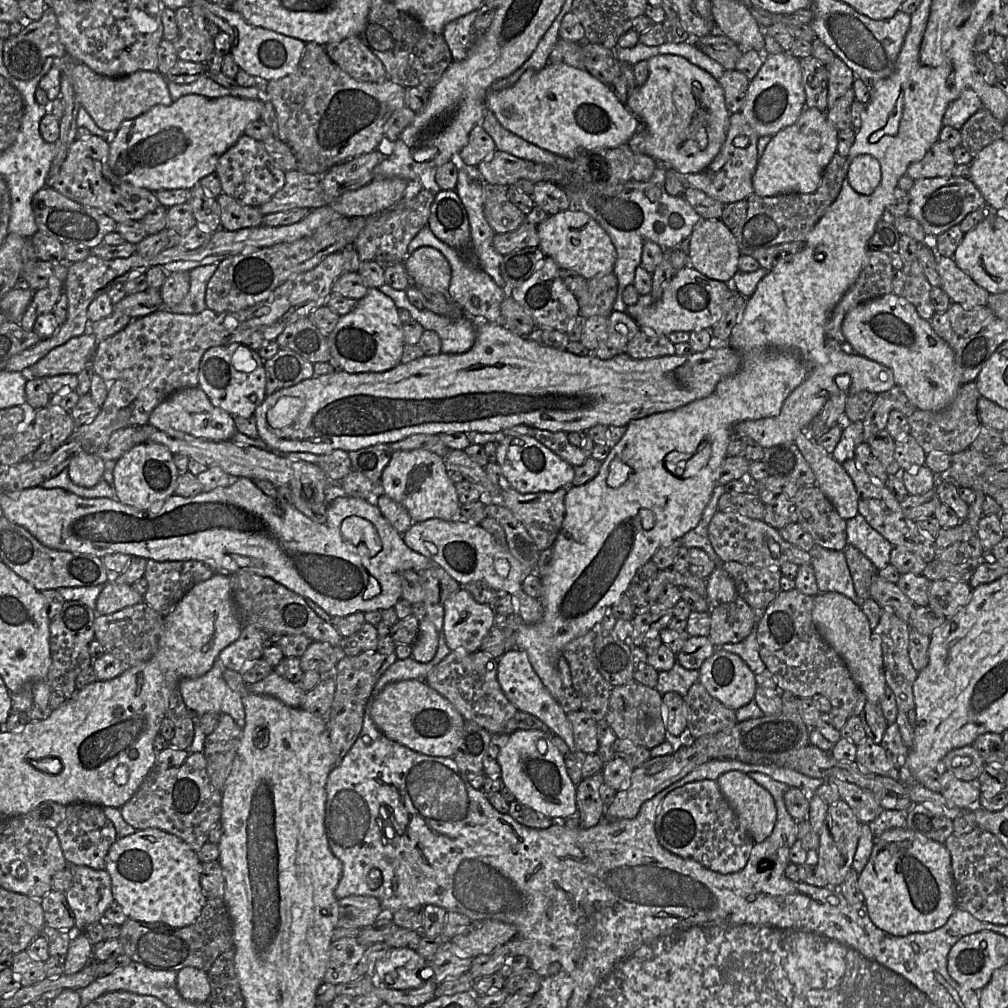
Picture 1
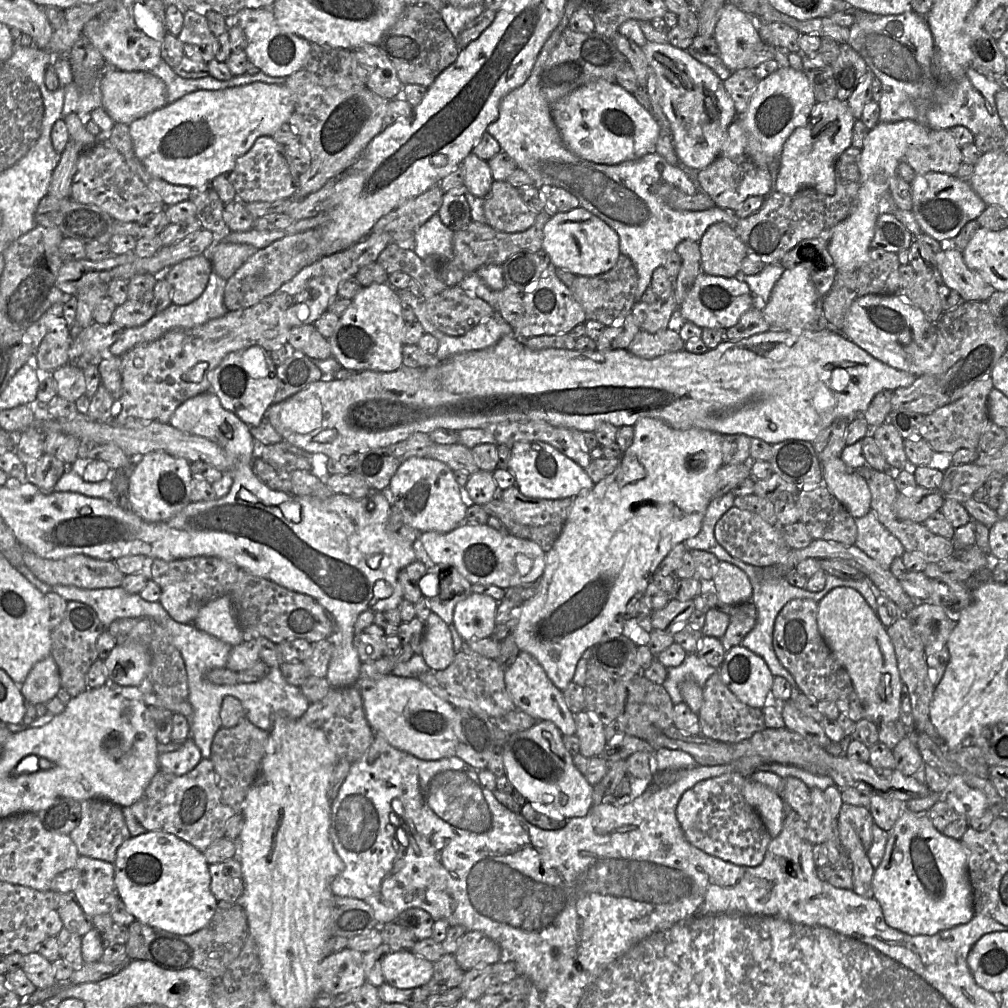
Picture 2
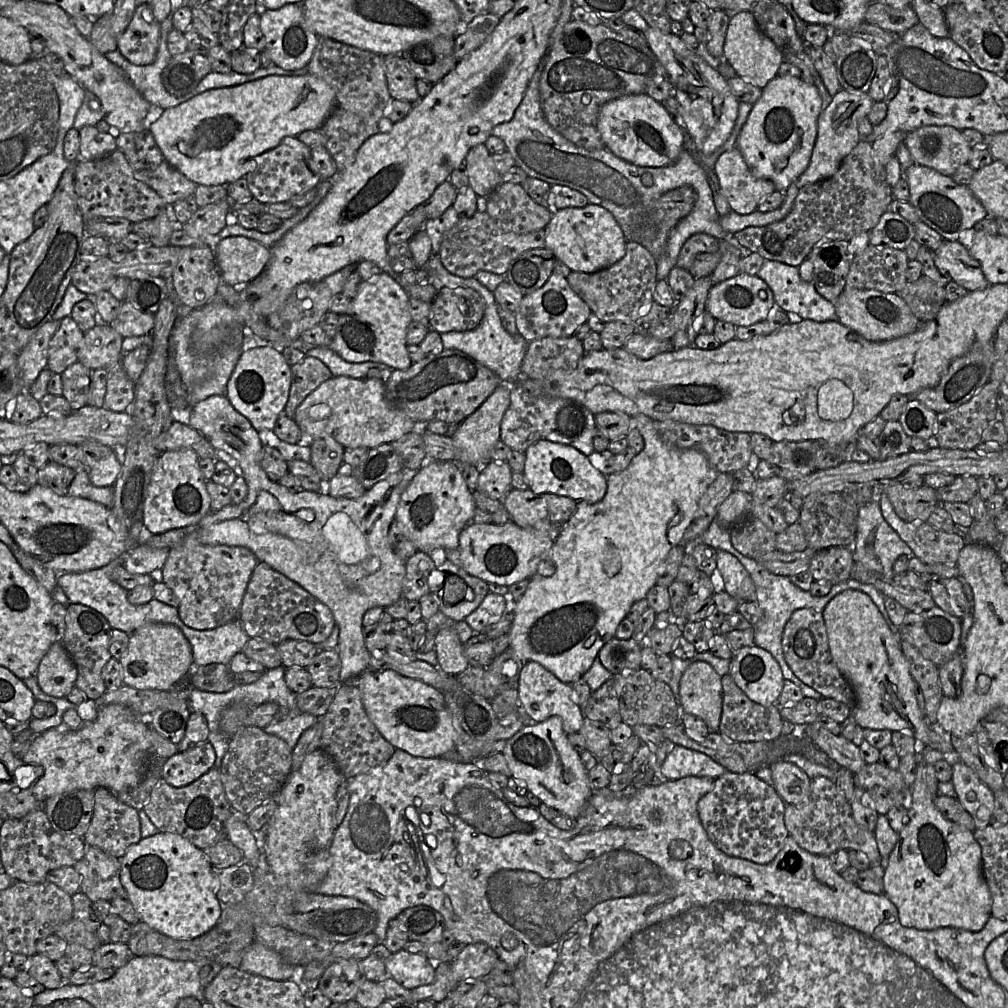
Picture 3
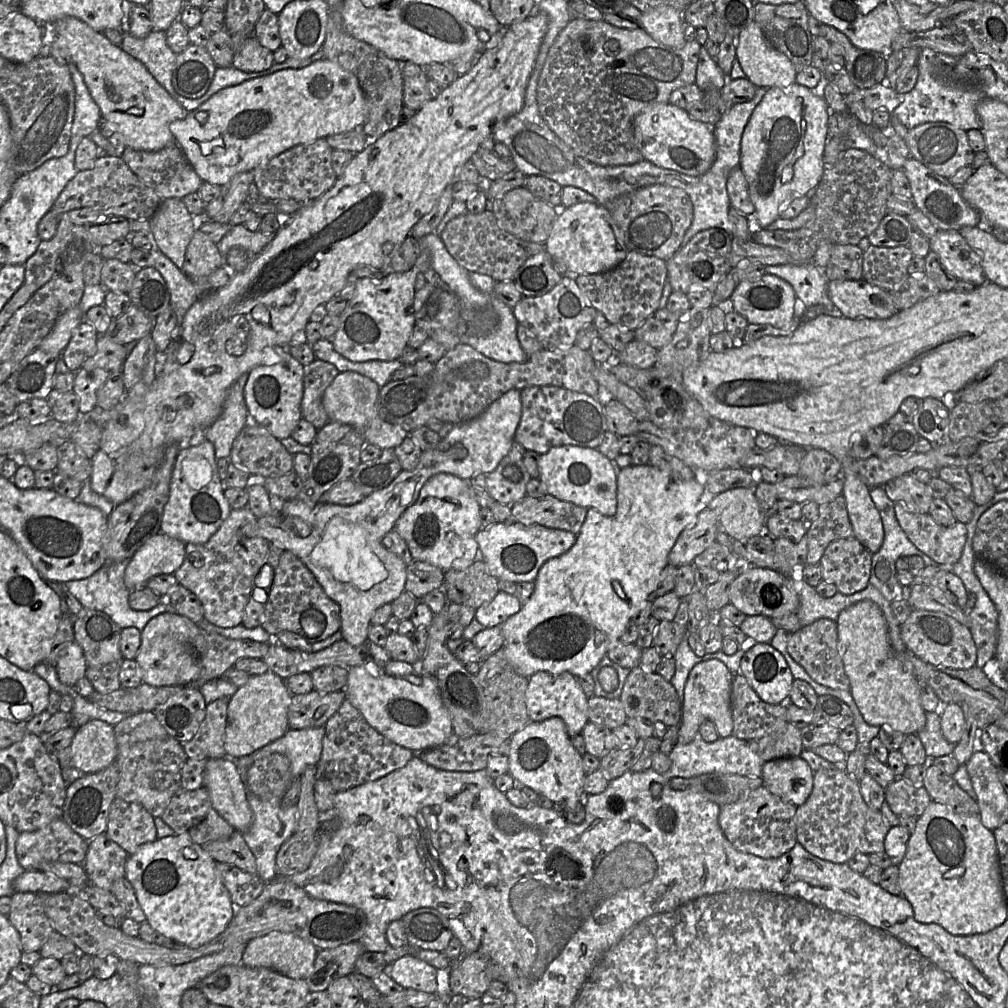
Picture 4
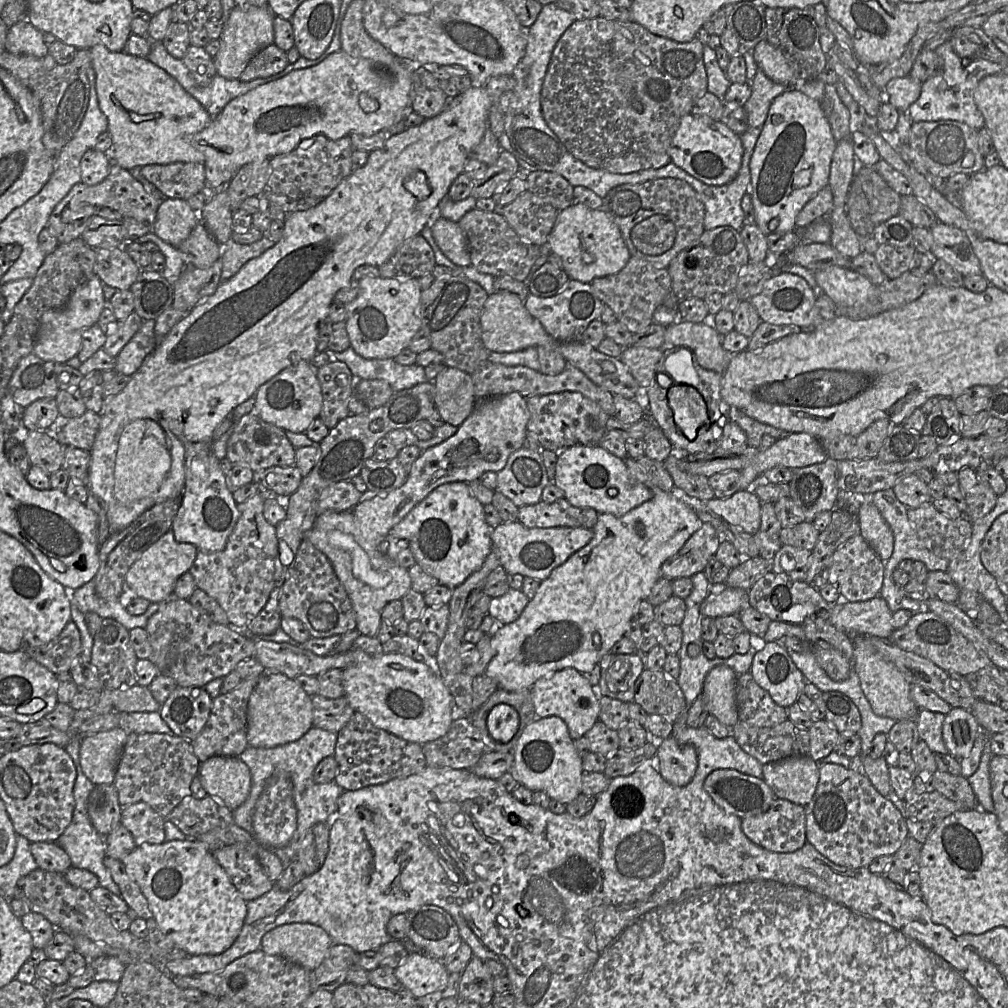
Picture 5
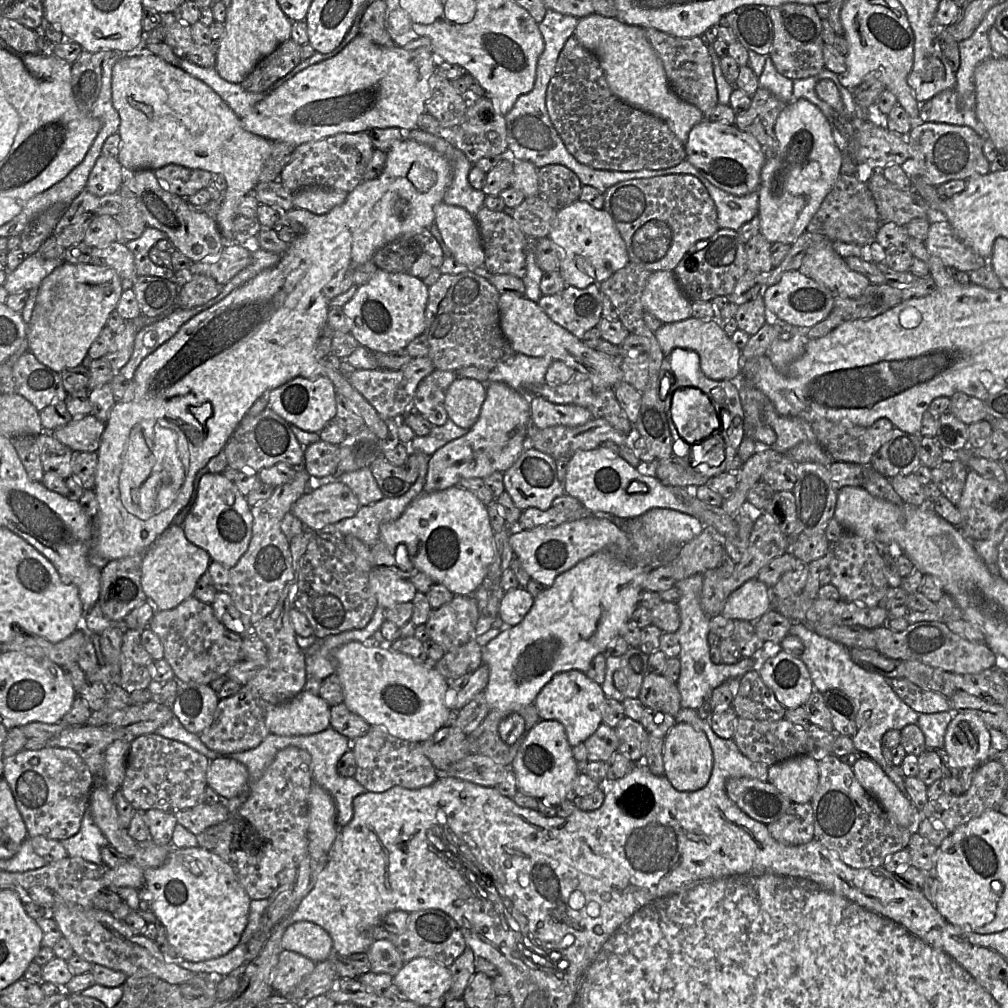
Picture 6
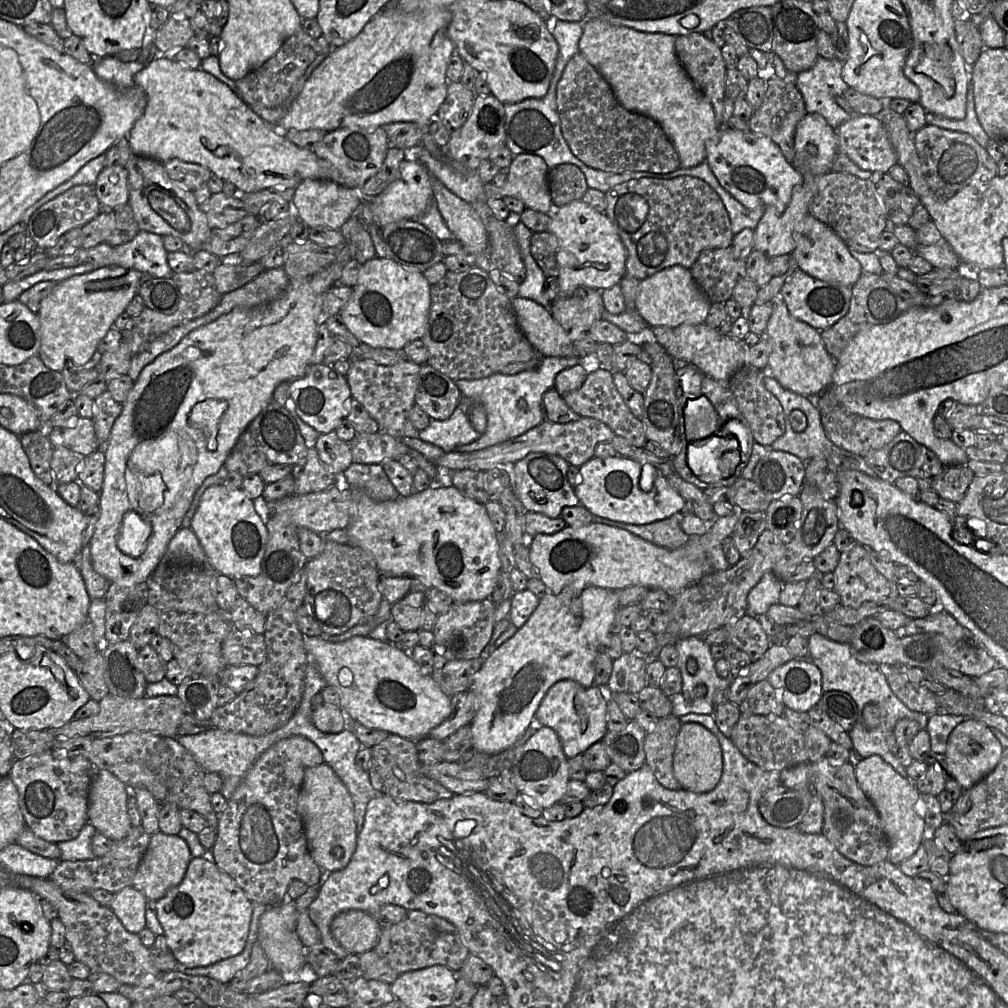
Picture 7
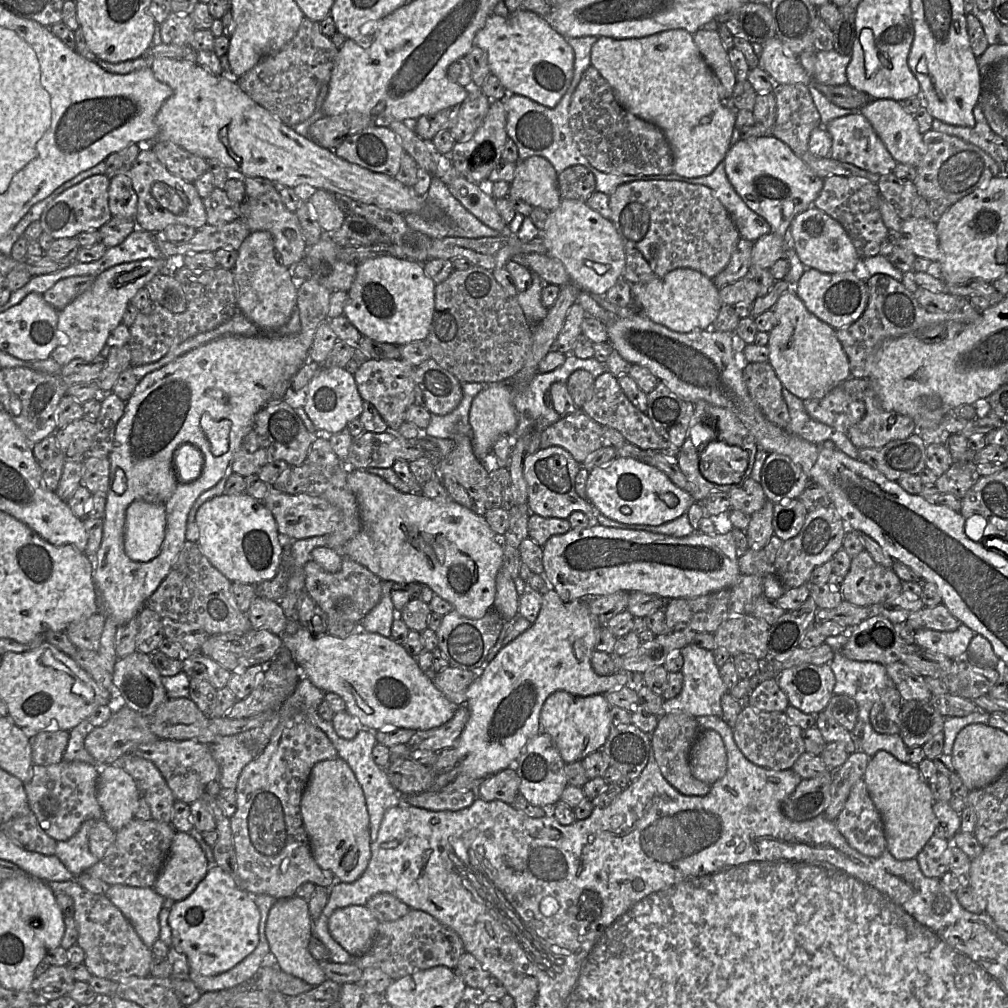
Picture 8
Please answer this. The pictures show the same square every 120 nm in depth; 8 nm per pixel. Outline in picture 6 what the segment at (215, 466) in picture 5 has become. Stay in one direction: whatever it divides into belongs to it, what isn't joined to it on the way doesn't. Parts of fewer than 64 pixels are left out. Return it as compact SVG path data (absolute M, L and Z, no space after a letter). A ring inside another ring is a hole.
M206 473L199 480L195 503L186 515L181 527L186 538L194 545L205 550L212 561L230 568L237 564L249 546L253 525L253 516L250 508L246 496L240 493L233 482L222 474Z

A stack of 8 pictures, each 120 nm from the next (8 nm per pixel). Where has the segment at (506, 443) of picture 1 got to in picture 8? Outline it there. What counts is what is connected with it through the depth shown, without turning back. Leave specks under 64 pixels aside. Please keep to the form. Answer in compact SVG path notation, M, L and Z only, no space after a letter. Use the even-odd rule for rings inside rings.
M616 457L607 465L589 471L586 500L605 517L625 524L658 526L685 514L695 503L690 493L682 490L656 467L629 457Z

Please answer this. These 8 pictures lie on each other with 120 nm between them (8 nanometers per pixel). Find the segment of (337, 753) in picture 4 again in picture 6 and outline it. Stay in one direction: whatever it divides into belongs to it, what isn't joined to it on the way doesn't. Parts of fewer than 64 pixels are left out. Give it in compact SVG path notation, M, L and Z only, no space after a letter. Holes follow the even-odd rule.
M370 726L367 734L352 740L350 751L353 752L357 764L354 778L370 792L381 793L394 786L406 789L419 789L433 784L440 777L431 761L423 753L420 743L394 737L381 726Z

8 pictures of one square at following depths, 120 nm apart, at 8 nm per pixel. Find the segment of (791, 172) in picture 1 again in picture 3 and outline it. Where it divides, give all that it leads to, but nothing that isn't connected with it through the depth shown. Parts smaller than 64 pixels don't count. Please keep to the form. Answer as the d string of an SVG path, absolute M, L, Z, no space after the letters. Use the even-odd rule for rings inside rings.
M843 89L833 97L818 118L817 139L810 163L804 173L794 182L797 188L801 189L806 185L829 179L838 171L843 159L860 142L858 124L867 117L874 103L867 93L851 94Z

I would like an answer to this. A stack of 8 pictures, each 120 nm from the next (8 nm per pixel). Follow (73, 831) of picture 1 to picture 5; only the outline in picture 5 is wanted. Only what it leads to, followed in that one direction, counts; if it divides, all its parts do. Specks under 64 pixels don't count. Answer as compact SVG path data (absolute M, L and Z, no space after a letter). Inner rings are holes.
M137 802L123 806L120 825L129 830L137 846L162 844L166 842L164 821L148 804Z

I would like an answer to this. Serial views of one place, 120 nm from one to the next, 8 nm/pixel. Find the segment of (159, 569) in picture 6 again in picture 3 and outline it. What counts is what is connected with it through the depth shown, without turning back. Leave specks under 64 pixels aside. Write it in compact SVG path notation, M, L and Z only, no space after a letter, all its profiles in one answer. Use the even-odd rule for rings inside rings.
M144 543L126 552L123 567L131 574L148 574L162 569L170 549L155 548Z

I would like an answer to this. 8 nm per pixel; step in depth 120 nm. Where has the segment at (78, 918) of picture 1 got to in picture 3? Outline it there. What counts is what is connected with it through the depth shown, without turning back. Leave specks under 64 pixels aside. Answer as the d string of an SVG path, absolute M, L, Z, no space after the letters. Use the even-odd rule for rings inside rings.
M88 846L84 857L75 864L75 870L80 876L80 892L85 894L93 903L98 900L112 901L124 891L120 881L121 863L97 847Z

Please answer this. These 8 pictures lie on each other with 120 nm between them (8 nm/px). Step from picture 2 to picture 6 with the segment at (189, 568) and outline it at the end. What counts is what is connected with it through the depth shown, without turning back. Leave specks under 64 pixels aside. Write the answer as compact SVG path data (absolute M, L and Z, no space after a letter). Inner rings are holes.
M301 466L297 468L295 477L288 483L275 487L272 495L262 503L250 508L253 516L252 537L246 552L233 567L225 567L221 563L211 561L207 573L215 589L231 596L235 607L247 618L247 625L254 625L267 616L276 606L287 582L293 579L292 556L289 539L281 530L281 521L286 513L291 512L292 505L305 493L312 490L313 480L318 479L309 475Z

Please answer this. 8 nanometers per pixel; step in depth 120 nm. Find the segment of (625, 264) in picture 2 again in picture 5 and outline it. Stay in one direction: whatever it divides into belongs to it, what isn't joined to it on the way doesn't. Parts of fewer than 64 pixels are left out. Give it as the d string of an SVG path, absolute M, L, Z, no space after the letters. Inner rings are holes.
M633 256L621 271L595 278L590 285L596 296L613 310L617 321L632 334L642 332L652 323L655 310L662 305L665 297L671 292L671 278L667 269L657 268Z

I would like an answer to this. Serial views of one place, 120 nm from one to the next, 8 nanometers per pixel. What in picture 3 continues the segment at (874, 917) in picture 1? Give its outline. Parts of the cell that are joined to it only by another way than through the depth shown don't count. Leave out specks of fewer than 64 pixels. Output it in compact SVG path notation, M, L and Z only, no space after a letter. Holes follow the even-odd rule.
M923 754L916 778L910 787L908 822L898 833L884 873L883 893L893 902L900 923L918 930L953 928L970 932L980 931L991 917L991 894L982 871L981 847L973 831L954 823L941 814L934 805L929 788L926 789Z

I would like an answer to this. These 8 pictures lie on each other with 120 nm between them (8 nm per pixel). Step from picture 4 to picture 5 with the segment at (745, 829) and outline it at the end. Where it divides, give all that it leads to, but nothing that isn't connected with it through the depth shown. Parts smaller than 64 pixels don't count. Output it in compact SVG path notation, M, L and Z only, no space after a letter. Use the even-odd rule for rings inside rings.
M775 799L764 813L741 819L741 828L754 844L777 853L792 853L807 843L805 806Z

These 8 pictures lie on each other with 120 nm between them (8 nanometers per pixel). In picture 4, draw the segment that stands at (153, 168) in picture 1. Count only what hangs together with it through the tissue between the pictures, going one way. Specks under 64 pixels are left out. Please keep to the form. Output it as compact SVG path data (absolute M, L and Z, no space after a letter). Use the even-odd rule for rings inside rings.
M320 59L300 69L284 69L266 76L247 80L235 86L224 88L201 104L197 110L188 113L184 119L172 122L169 129L174 137L175 143L181 148L200 178L204 182L223 186L237 174L253 171L261 163L264 163L266 160L275 157L294 146L309 144L318 139L326 139L328 136L340 134L346 131L353 131L356 128L362 128L366 119L367 103L357 78L351 72L343 69L338 64L327 59Z

